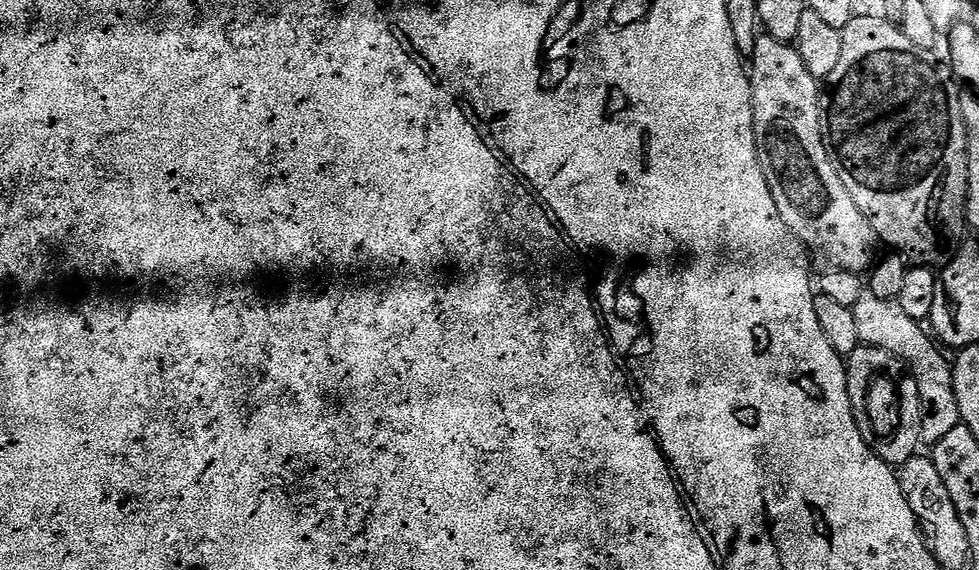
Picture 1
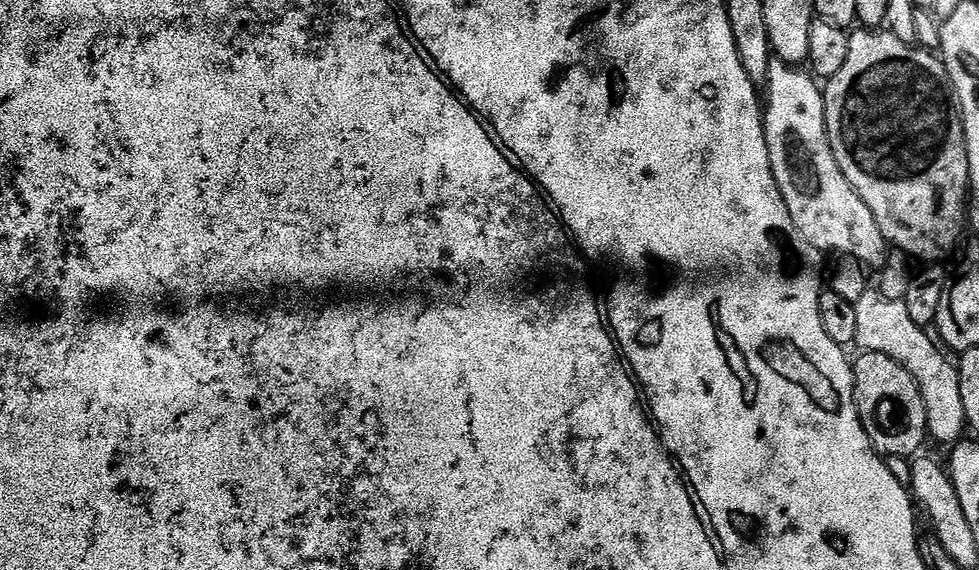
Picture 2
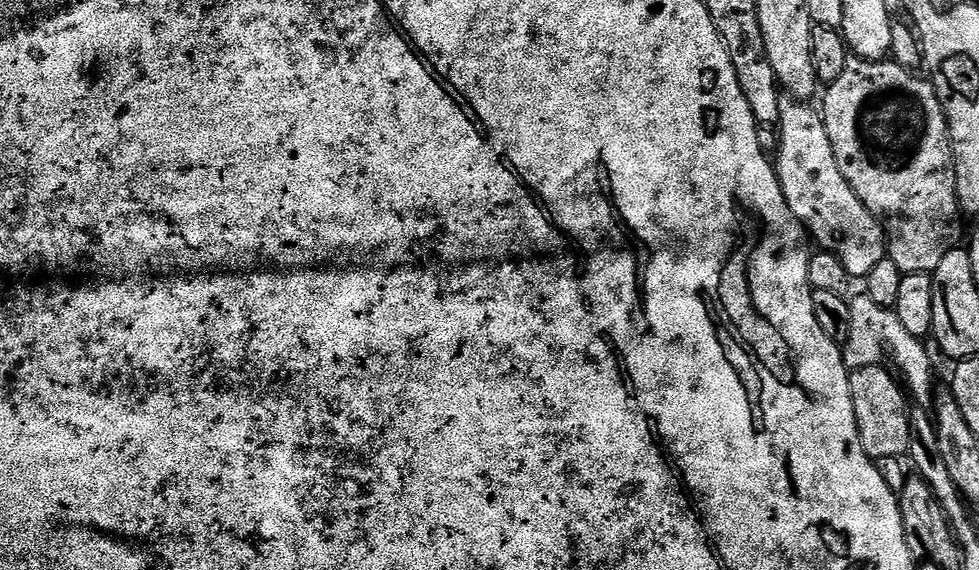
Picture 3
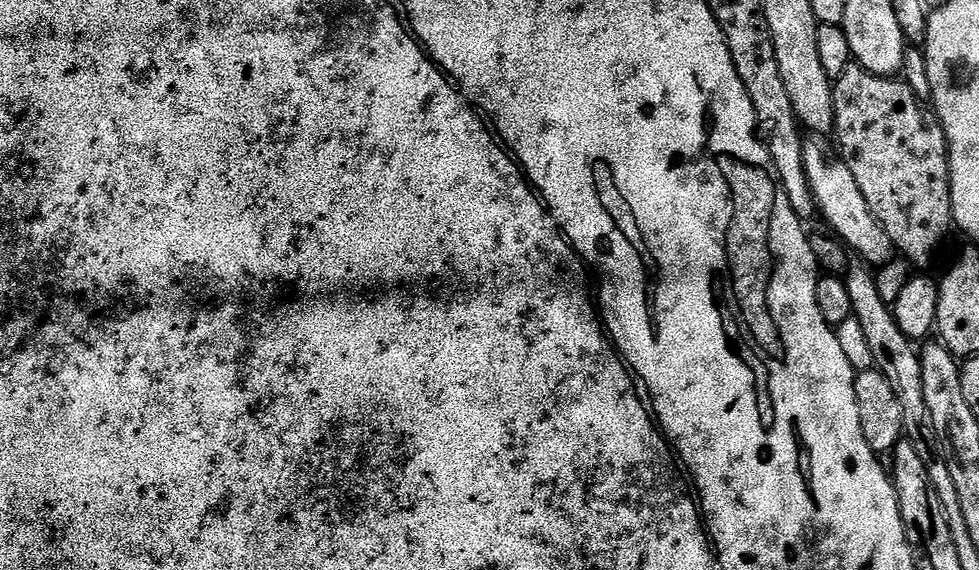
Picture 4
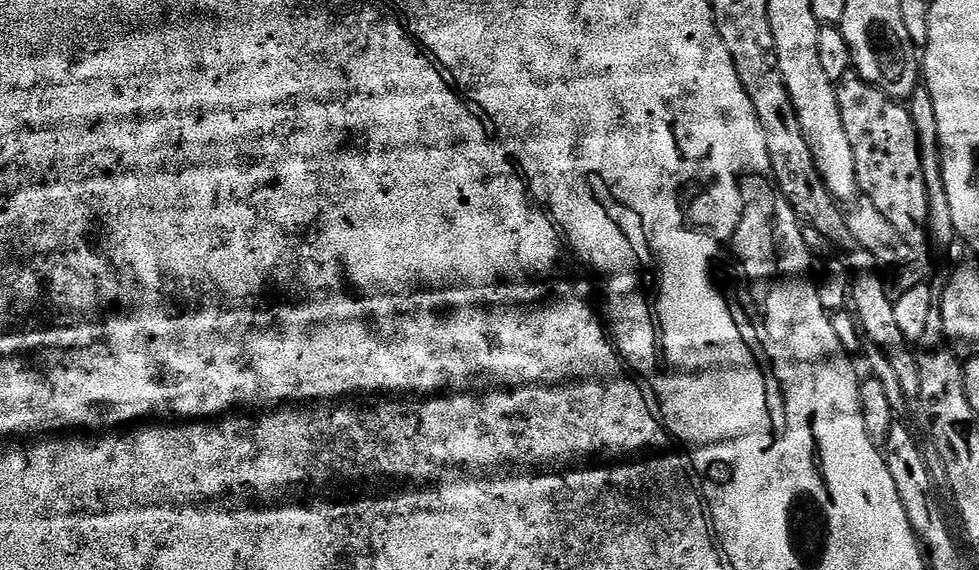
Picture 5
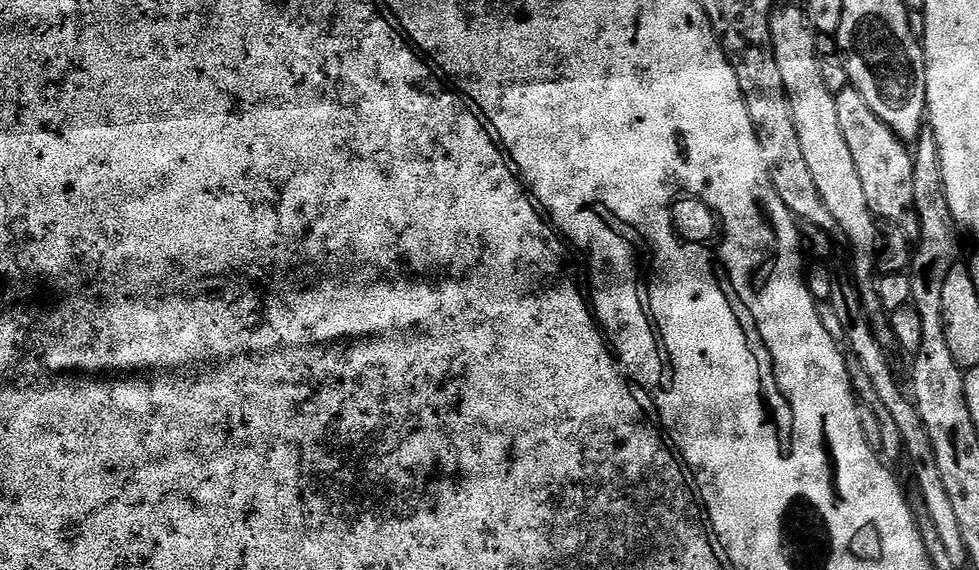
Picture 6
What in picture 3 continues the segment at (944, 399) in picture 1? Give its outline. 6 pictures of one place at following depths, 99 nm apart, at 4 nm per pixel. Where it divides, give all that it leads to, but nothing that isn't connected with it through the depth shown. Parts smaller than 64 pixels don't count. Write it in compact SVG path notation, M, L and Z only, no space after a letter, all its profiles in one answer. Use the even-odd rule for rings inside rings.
M861 294L857 300L851 301L852 317L850 318L850 338L846 341L846 352L851 363L857 369L879 365L884 359L884 348L892 355L894 363L900 367L901 372L908 378L913 390L922 396L932 392L932 360L924 349L925 341L919 336L910 334L906 326L896 317L891 308L876 305L867 294Z

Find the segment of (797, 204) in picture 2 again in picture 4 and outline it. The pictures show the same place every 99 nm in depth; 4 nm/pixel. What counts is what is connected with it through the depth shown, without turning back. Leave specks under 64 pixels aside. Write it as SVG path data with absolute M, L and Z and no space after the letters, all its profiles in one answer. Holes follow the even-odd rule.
M820 144L804 145L804 165L806 166L806 182L816 199L819 215L833 228L831 231L842 241L845 248L856 252L861 261L869 266L884 266L893 259L894 245L886 230L874 218L870 206L866 206L866 198L862 198L862 190L858 190L858 182L854 182L854 174L839 159L828 157L828 152Z

